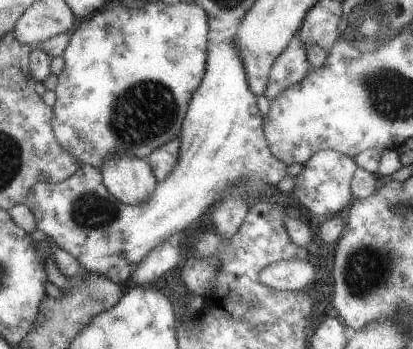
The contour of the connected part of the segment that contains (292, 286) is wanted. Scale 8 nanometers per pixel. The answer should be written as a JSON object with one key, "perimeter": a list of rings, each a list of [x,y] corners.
{"perimeter":[[[290,258],[264,266],[258,272],[258,282],[276,290],[301,291],[316,280],[316,274],[308,258]]]}

